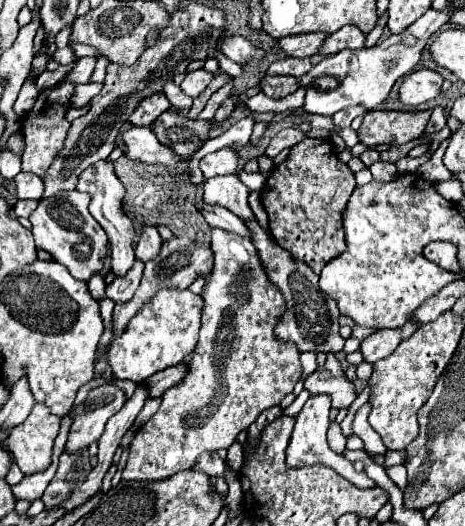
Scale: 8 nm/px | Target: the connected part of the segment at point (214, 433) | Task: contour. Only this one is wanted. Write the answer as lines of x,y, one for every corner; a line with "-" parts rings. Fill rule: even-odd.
213,229
211,231
211,249
213,249
213,255
215,255
215,263
213,263
213,277
203,293
205,297
205,307
203,307
203,317
201,317
201,331
199,331
199,343
197,343
197,349
195,349
195,355
191,357
189,361
189,375
179,383
175,385
173,389
167,389
167,393
161,397
163,403
159,407
159,411
153,415
153,419
149,423
143,425
141,431
137,431
135,439
131,441
131,455
129,455
129,461
127,461
127,467
123,469
123,479
127,481
155,481
155,479
165,479
165,477
171,477
183,469
193,469
197,457
203,453
203,451
219,451
219,449
227,449
239,435
239,431
247,429
265,409
273,407
273,405
279,405
285,395
289,395
297,383
297,379
301,377
301,363
299,363
299,349
295,343
291,341
279,341
277,335
275,335
275,327
277,323
281,321
281,317
285,315
285,297
283,293
267,279
267,273
263,269
263,263
259,261
259,251
255,249
253,241
249,237
235,237
235,233
223,233
223,229

